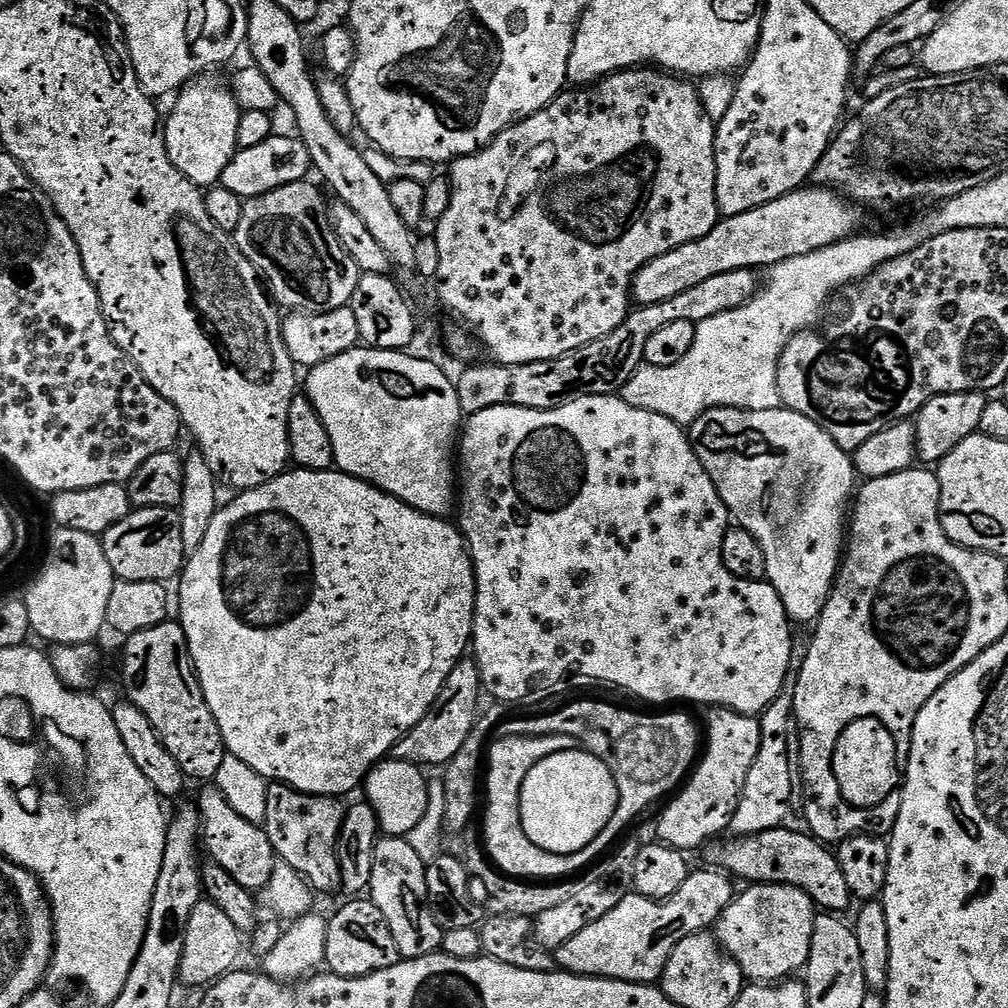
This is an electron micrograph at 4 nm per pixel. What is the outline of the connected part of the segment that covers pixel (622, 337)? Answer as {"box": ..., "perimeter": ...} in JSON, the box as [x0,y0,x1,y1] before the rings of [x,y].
{"box":[454,268,758,417],"perimeter":[[[751,268],[718,274],[714,278],[706,278],[706,282],[698,282],[698,286],[690,286],[690,290],[682,290],[682,294],[666,302],[637,307],[629,311],[628,317],[622,322],[622,326],[618,326],[618,330],[562,358],[529,364],[473,363],[468,366],[473,368],[466,369],[454,380],[461,413],[469,417],[490,406],[503,404],[550,410],[569,404],[577,396],[610,396],[619,393],[626,386],[626,382],[630,382],[637,368],[644,364],[646,341],[655,332],[662,330],[662,326],[670,326],[670,322],[690,322],[698,325],[703,320],[742,306],[758,291],[756,276],[757,273]]]}

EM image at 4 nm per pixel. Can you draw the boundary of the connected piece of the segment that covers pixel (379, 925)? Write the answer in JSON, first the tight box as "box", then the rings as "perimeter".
{"box":[322,898,402,978],"perimeter":[[[371,898],[349,900],[352,901],[342,905],[328,920],[322,957],[327,971],[335,976],[358,978],[397,964],[402,957],[394,942],[394,934],[390,934],[386,918],[382,918],[382,910],[378,910],[378,906]]]}

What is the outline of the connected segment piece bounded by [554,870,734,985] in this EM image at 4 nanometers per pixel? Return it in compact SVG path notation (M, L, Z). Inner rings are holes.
M689 871L686 882L665 900L651 900L635 894L622 898L614 910L586 925L556 949L555 963L575 976L602 976L605 980L655 985L680 939L715 925L733 902L733 881L723 871L708 871L712 872Z

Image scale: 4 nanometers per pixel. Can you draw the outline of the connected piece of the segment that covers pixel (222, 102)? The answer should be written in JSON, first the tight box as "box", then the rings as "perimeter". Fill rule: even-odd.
{"box":[162,78,241,190],"perimeter":[[[200,78],[187,85],[175,97],[176,109],[168,116],[168,125],[165,123],[162,128],[164,145],[168,151],[170,162],[190,182],[194,182],[201,189],[207,190],[219,185],[222,178],[222,170],[230,166],[233,156],[238,149],[238,122],[240,121],[241,108],[236,105],[236,99],[232,96],[227,87],[219,88],[212,78]]]}

